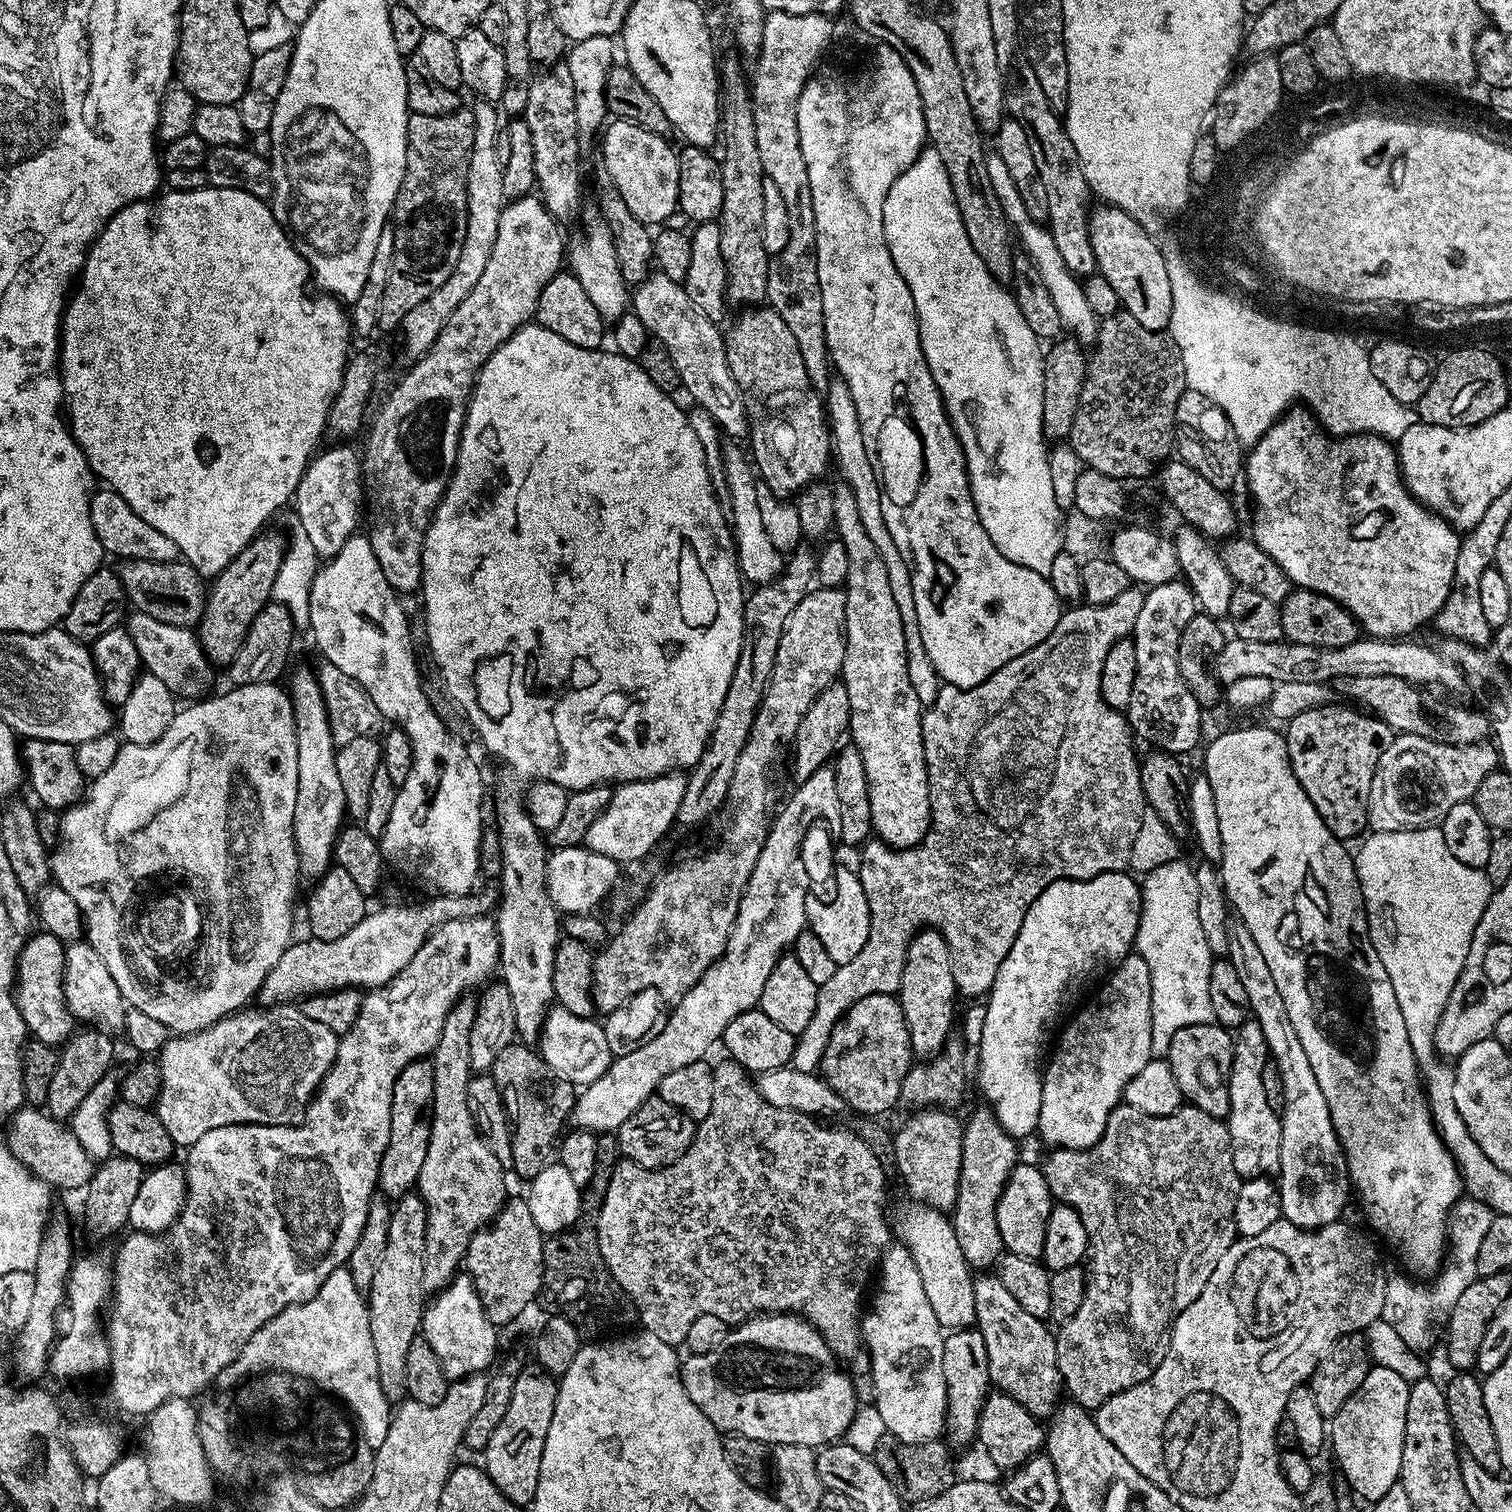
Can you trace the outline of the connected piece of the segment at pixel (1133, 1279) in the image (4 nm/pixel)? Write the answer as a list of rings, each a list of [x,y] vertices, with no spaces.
[[[1121,1102],[1110,1114],[1110,1118],[1106,1122],[1106,1130],[1102,1130],[1102,1138],[1097,1144],[1082,1149],[1058,1148],[1049,1153],[1044,1164],[1042,1163],[1046,1186],[1050,1190],[1053,1201],[1068,1205],[1082,1218],[1088,1235],[1090,1261],[1092,1260],[1092,1268],[1090,1267],[1090,1271],[1087,1273],[1085,1297],[1082,1298],[1078,1312],[1068,1321],[1061,1323],[1055,1333],[1058,1370],[1067,1395],[1069,1392],[1072,1395],[1069,1397],[1083,1408],[1095,1410],[1101,1404],[1105,1404],[1114,1394],[1122,1394],[1126,1390],[1146,1382],[1146,1378],[1150,1378],[1154,1374],[1154,1370],[1158,1370],[1168,1349],[1166,1341],[1170,1335],[1174,1313],[1178,1306],[1185,1303],[1186,1297],[1189,1295],[1188,1288],[1192,1288],[1193,1293],[1201,1292],[1206,1286],[1210,1274],[1214,1274],[1222,1254],[1226,1254],[1226,1250],[1230,1250],[1232,1243],[1238,1239],[1234,1222],[1234,1202],[1238,1198],[1242,1177],[1238,1174],[1238,1170],[1234,1170],[1232,1143],[1227,1123],[1223,1119],[1191,1106],[1181,1106],[1177,1112],[1169,1116],[1147,1116]]]

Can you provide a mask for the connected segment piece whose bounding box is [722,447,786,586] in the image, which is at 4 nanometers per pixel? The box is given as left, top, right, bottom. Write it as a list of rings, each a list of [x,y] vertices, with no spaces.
[[[728,447],[722,454],[722,473],[728,486],[728,510],[730,523],[733,527],[733,539],[736,546],[737,560],[740,566],[741,577],[754,586],[769,584],[776,580],[784,571],[785,555],[771,545],[771,539],[763,529],[763,517],[759,511],[757,498],[756,472],[747,453],[738,448]]]

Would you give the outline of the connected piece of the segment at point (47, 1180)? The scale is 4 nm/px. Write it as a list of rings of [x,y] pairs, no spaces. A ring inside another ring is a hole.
[[[25,1106],[15,1113],[16,1124],[8,1130],[8,1136],[4,1140],[5,1147],[48,1187],[58,1190],[85,1189],[95,1172],[95,1161],[75,1141],[69,1127],[41,1112],[35,1112],[31,1106]]]

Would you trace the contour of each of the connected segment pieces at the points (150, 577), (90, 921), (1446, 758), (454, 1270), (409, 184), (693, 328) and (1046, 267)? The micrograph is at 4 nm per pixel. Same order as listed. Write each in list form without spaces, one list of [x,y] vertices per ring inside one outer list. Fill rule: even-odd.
[[[121,559],[116,576],[124,589],[125,597],[135,611],[157,618],[172,626],[195,629],[205,614],[208,588],[205,579],[198,575],[192,564],[185,560],[152,562],[150,559]]]
[[[279,683],[232,686],[229,687],[229,692],[224,692],[221,696],[212,696],[209,700],[204,698],[199,702],[189,703],[189,708],[181,707],[177,711],[169,730],[182,730],[182,738],[190,736],[190,740],[198,740],[196,752],[192,756],[192,764],[182,766],[182,768],[190,768],[188,782],[186,782],[180,798],[176,800],[176,806],[168,808],[168,812],[160,812],[162,816],[146,832],[134,836],[132,844],[128,844],[126,848],[120,848],[114,852],[114,846],[102,846],[104,852],[100,852],[100,832],[98,832],[100,822],[98,822],[98,816],[92,814],[92,808],[86,806],[86,803],[90,804],[90,797],[87,795],[60,816],[59,839],[56,841],[54,851],[50,856],[51,879],[59,885],[59,888],[70,894],[70,898],[74,898],[74,902],[83,912],[83,919],[86,921],[86,940],[105,959],[106,967],[110,970],[110,976],[121,988],[121,993],[126,998],[127,1003],[133,1008],[140,1008],[141,1012],[150,1015],[155,1021],[162,1022],[163,1026],[166,1026],[169,1033],[172,1034],[200,1032],[204,1028],[218,1023],[220,1019],[241,1011],[247,1005],[244,1003],[257,995],[267,974],[274,968],[275,963],[278,962],[283,952],[294,940],[294,936],[292,936],[292,899],[296,896],[296,880],[298,881],[300,876],[300,859],[296,853],[296,839],[294,838],[294,806],[298,802],[298,738],[296,737],[296,711],[292,708],[291,695],[285,689],[283,692],[280,687]],[[178,863],[184,864],[184,870],[188,870],[188,874],[192,874],[192,882],[188,886],[192,890],[196,890],[198,898],[204,898],[204,894],[208,894],[214,902],[210,902],[208,912],[194,912],[196,916],[198,914],[202,914],[202,916],[200,916],[200,922],[198,922],[198,918],[194,918],[196,928],[192,928],[192,944],[190,946],[186,944],[184,950],[180,946],[180,952],[176,952],[176,950],[172,950],[160,942],[154,942],[154,940],[150,940],[148,944],[138,942],[138,946],[130,952],[130,972],[132,972],[132,976],[130,976],[128,971],[125,971],[125,967],[119,963],[119,947],[116,944],[117,911],[121,908],[123,896],[129,893],[129,889],[132,887],[132,879],[136,880],[138,876],[150,876],[154,872],[158,872],[156,880],[166,880],[170,884],[186,884],[184,880],[172,880],[172,878],[180,878]],[[146,948],[150,948],[158,954],[144,954]]]
[[[1418,734],[1393,735],[1374,774],[1368,799],[1368,828],[1372,832],[1386,832],[1390,825],[1397,829],[1439,825],[1454,806],[1471,801],[1478,782],[1497,768],[1497,749],[1488,742],[1445,744],[1443,740],[1428,740]]]
[[[475,995],[460,997],[450,1014],[446,1014],[442,1038],[430,1057],[433,1068],[432,1129],[426,1162],[422,1162],[422,1174],[418,1181],[418,1195],[424,1199],[428,1211],[424,1259],[424,1286],[428,1290],[443,1290],[452,1283],[461,1271],[472,1235],[488,1227],[506,1203],[506,1170],[484,1145],[468,1105],[470,1032],[476,1005]]]
[[[461,110],[445,116],[427,116],[417,112],[409,115],[406,170],[390,217],[394,232],[392,260],[400,260],[400,268],[424,268],[424,260],[428,260],[428,268],[432,268],[436,260],[448,260],[448,256],[453,256],[461,240],[466,238],[468,164],[473,146],[474,118],[471,111]]]
[[[660,271],[651,273],[635,287],[630,304],[632,312],[640,318],[649,335],[670,354],[671,361],[678,369],[681,387],[697,402],[696,406],[707,412],[727,437],[747,439],[750,425],[745,398],[730,370],[725,350],[726,338],[719,330],[721,327],[690,300],[683,285]]]
[[[989,155],[986,162],[986,171],[990,173],[990,182],[994,185],[994,194],[998,194],[998,202],[1002,202],[1004,217],[1007,218],[1009,225],[1014,229],[1018,237],[1018,244],[1024,247],[1023,255],[1029,258],[1038,274],[1041,275],[1042,282],[1050,292],[1054,306],[1058,308],[1061,315],[1063,327],[1071,333],[1077,341],[1095,341],[1098,329],[1098,317],[1092,312],[1090,305],[1086,302],[1083,294],[1083,283],[1071,270],[1067,268],[1061,257],[1061,252],[1054,246],[1054,238],[1051,237],[1047,227],[1041,221],[1032,220],[1030,214],[1026,214],[1026,202],[1022,202],[1022,194],[1018,194],[1018,186],[1014,186],[1014,178],[1010,178],[1010,170],[1006,170],[1006,162],[998,155]],[[1020,235],[1020,240],[1019,236]]]

